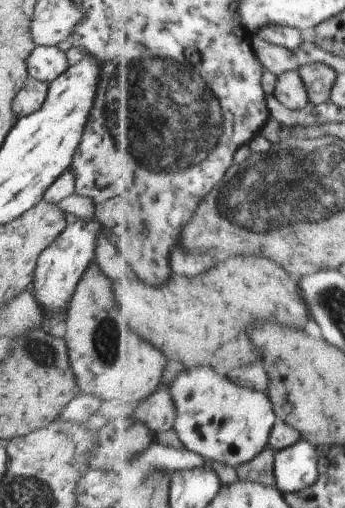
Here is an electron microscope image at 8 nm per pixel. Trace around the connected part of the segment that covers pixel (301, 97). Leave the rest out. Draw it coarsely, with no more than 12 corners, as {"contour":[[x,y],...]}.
{"contour":[[300,70],[280,75],[275,94],[293,111],[312,102]]}

